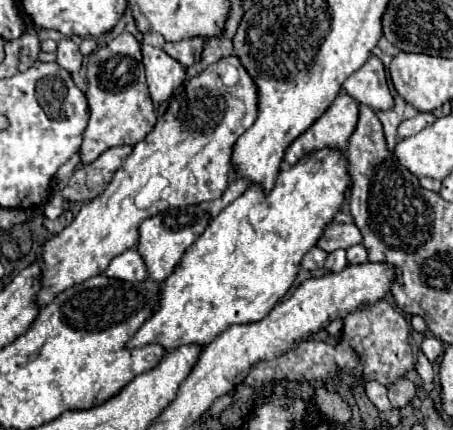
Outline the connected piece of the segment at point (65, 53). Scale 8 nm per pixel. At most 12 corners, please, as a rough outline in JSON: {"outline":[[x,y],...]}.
{"outline":[[74,39],[58,43],[56,61],[76,73],[82,65],[82,53]]}

